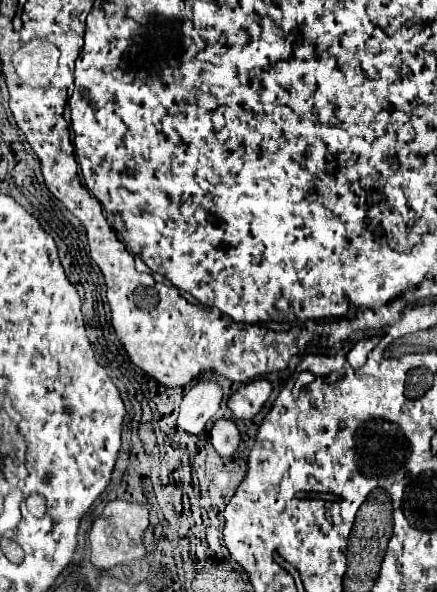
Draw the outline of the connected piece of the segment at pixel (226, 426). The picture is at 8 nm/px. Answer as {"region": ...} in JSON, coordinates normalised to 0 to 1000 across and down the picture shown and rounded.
{"region":[[[494,709],[481,726],[481,747],[494,757],[494,764],[513,774],[531,770],[549,747],[549,730],[531,709]]]}

